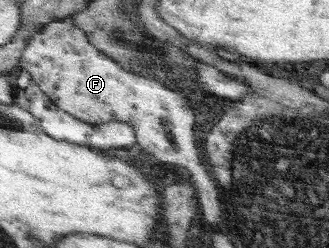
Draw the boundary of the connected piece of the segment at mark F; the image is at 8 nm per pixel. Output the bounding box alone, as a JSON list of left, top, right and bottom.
[19,17,222,232]

